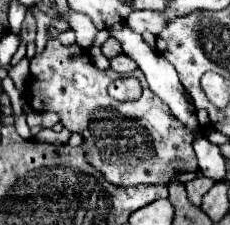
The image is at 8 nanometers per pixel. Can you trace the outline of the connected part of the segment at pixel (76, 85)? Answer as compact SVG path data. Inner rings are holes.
M47 30L45 50L31 60L31 80L29 80L29 88L25 92L25 98L29 100L33 110L37 110L37 112L43 112L43 110L57 112L67 130L83 134L81 148L85 150L87 160L97 170L101 170L101 174L105 174L105 178L109 178L109 182L113 182L117 186L169 184L169 178L173 176L173 168L169 164L173 160L183 162L183 172L197 170L197 160L193 156L193 146L191 146L193 136L185 130L185 126L181 126L181 122L177 122L177 118L173 118L169 106L165 106L149 90L149 86L145 82L145 76L143 76L143 94L135 102L119 102L119 100L115 100L107 94L107 86L115 78L119 78L119 74L113 72L113 70L97 70L91 64L87 50L81 50L79 46L63 46L55 38L55 34L49 34L49 30ZM125 148L149 148L149 150L139 150L139 154L125 156Z

